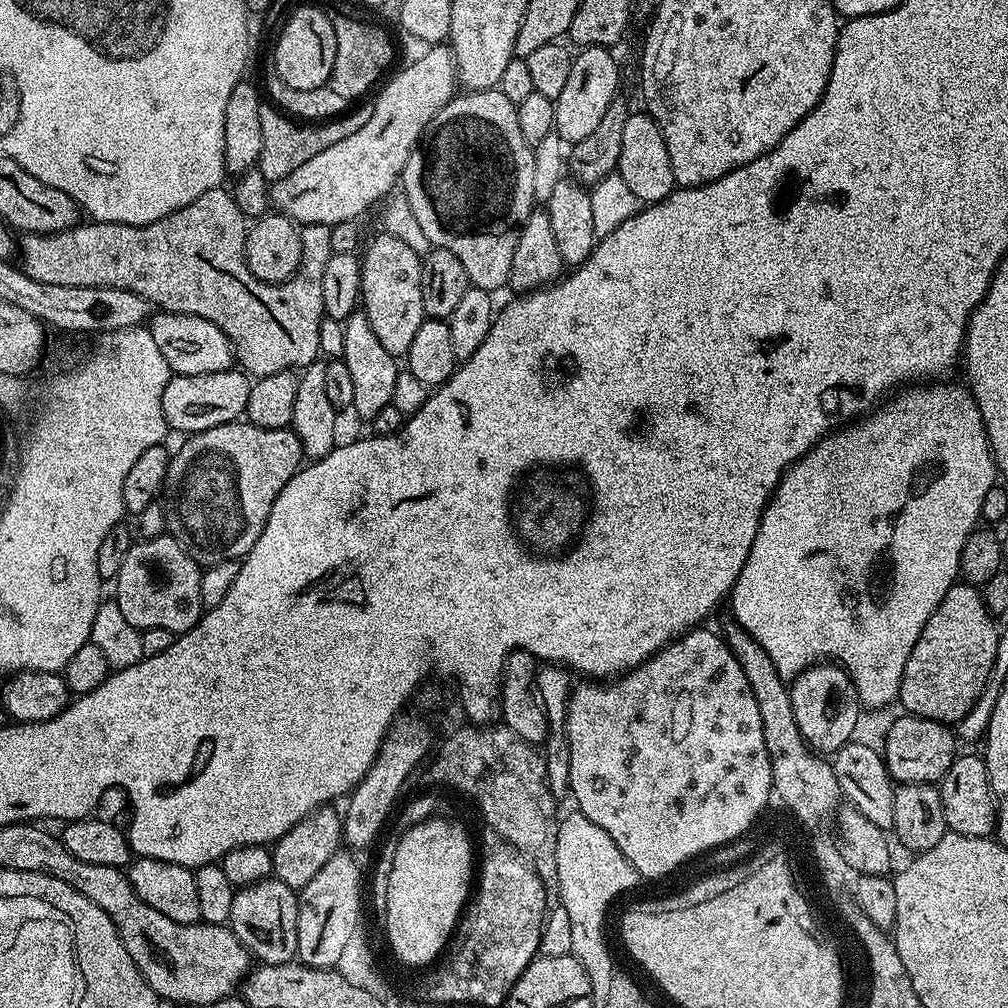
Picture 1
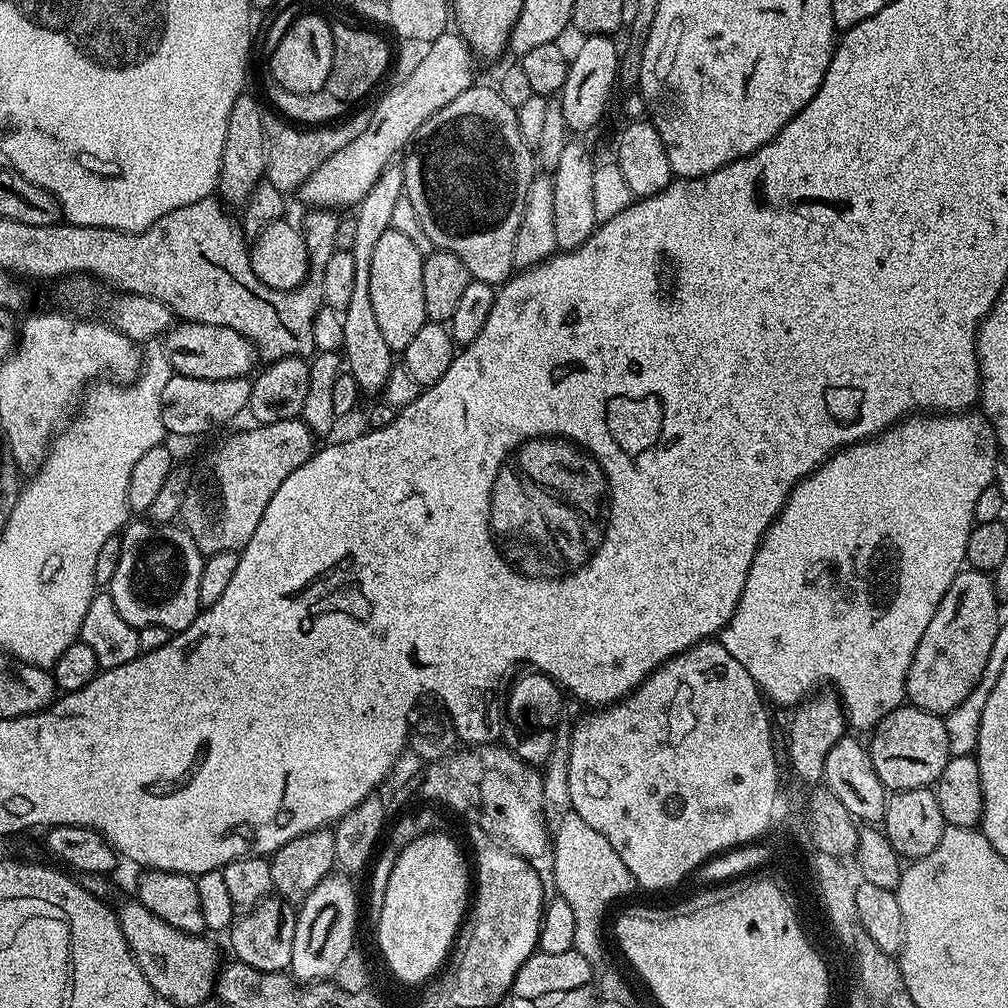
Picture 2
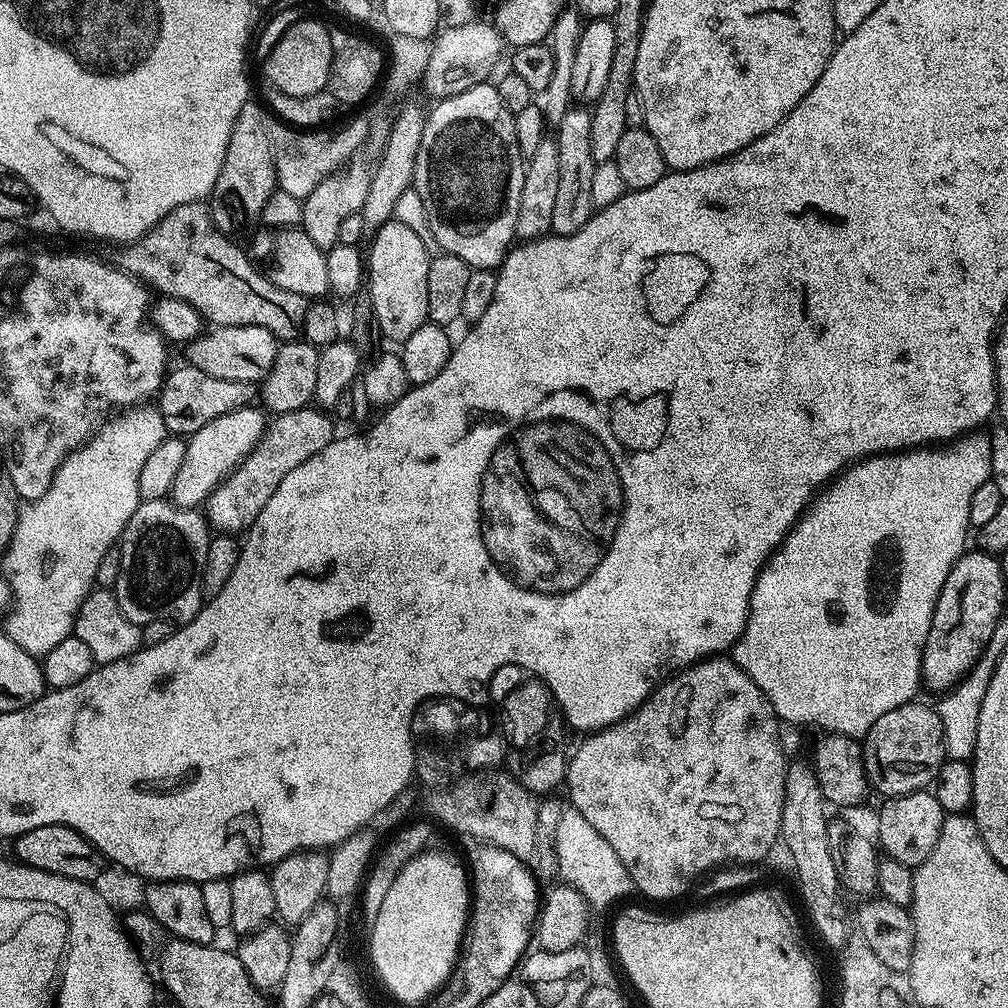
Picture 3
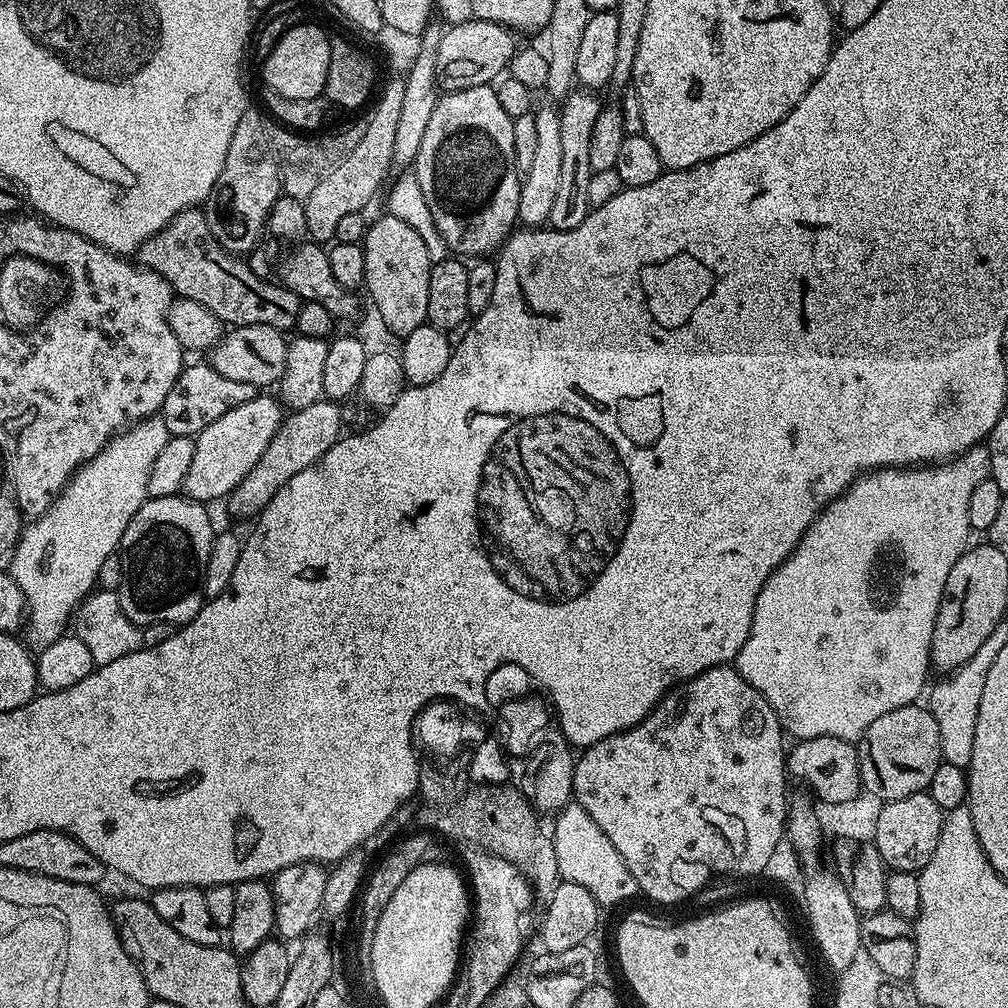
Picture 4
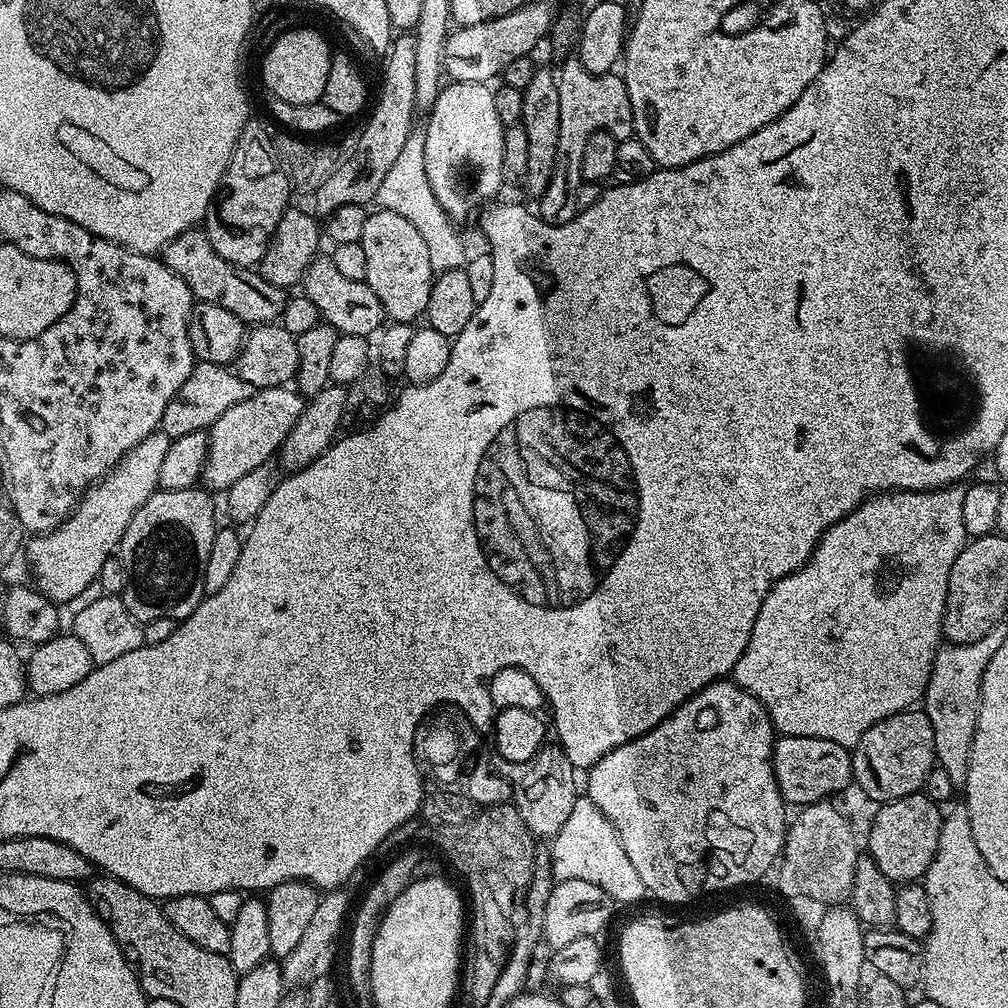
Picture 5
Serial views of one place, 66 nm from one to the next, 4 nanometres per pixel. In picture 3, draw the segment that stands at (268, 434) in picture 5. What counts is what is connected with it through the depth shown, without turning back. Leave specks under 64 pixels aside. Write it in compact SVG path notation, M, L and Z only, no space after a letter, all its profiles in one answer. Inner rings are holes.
M249 406L234 410L230 414L222 414L222 418L206 422L202 430L187 437L186 454L182 454L182 466L178 466L178 475L174 478L174 486L170 493L172 504L177 508L199 509L213 489L217 488L221 481L252 452L266 427L265 413L257 408Z

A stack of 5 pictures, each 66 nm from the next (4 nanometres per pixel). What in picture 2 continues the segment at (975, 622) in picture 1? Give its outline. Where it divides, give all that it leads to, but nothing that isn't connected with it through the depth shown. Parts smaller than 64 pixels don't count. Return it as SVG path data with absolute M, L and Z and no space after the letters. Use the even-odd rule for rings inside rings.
M968 566L956 575L954 582L950 582L950 590L946 590L942 602L938 602L938 610L934 610L934 618L930 618L930 626L926 626L922 642L918 642L918 650L914 650L914 658L910 662L906 678L906 700L911 707L945 717L958 706L962 706L970 690L974 690L974 686L982 678L986 662L990 662L990 650L994 650L994 638L998 638L998 630L1002 623L1000 608L1002 604L996 599L996 591L989 573L978 572Z

